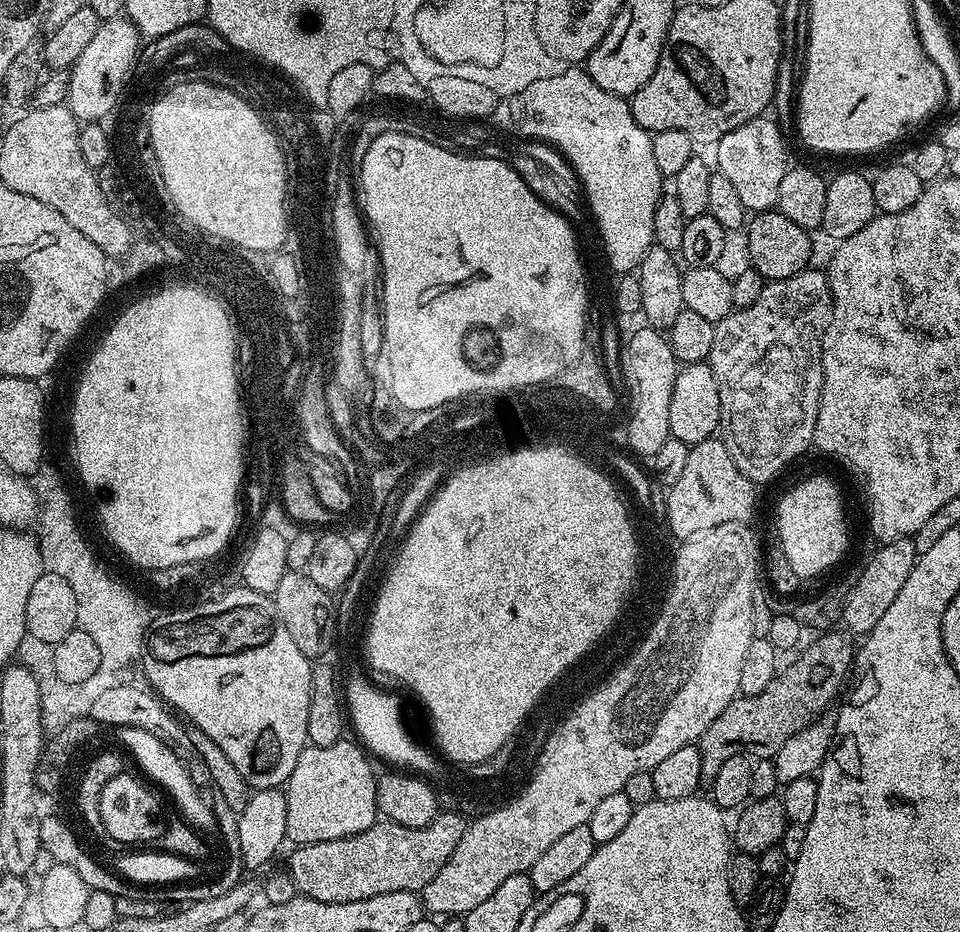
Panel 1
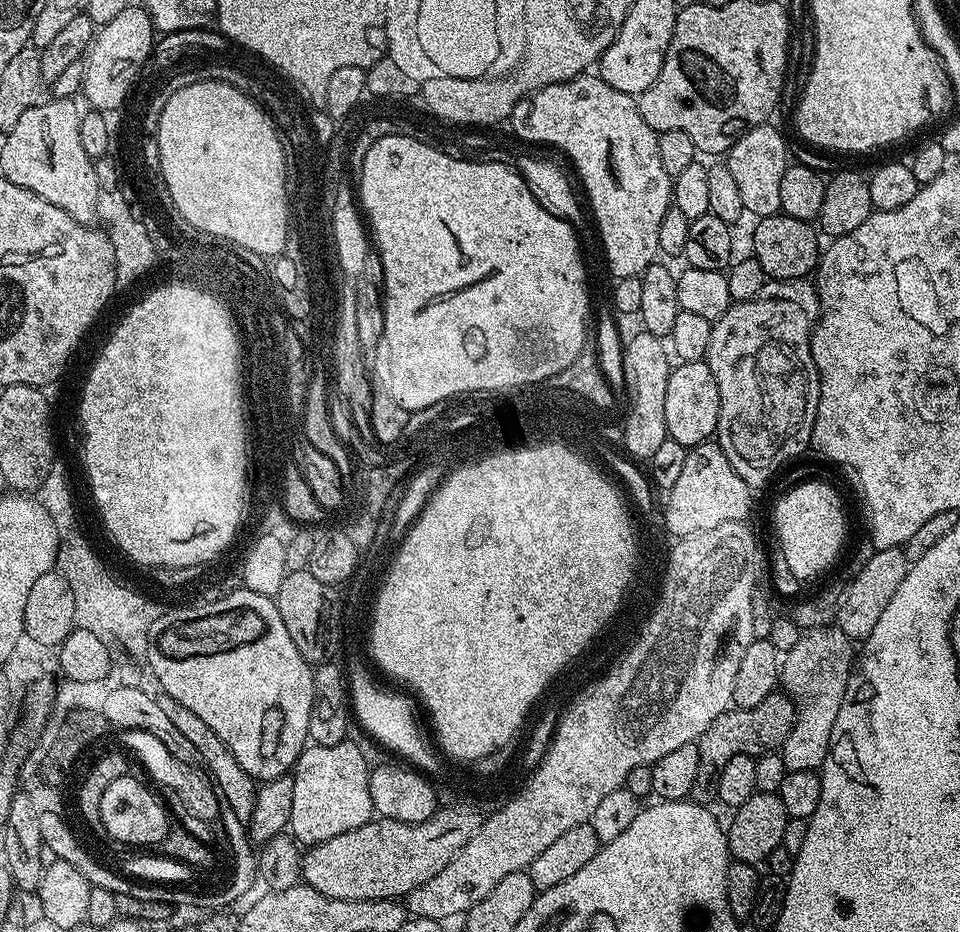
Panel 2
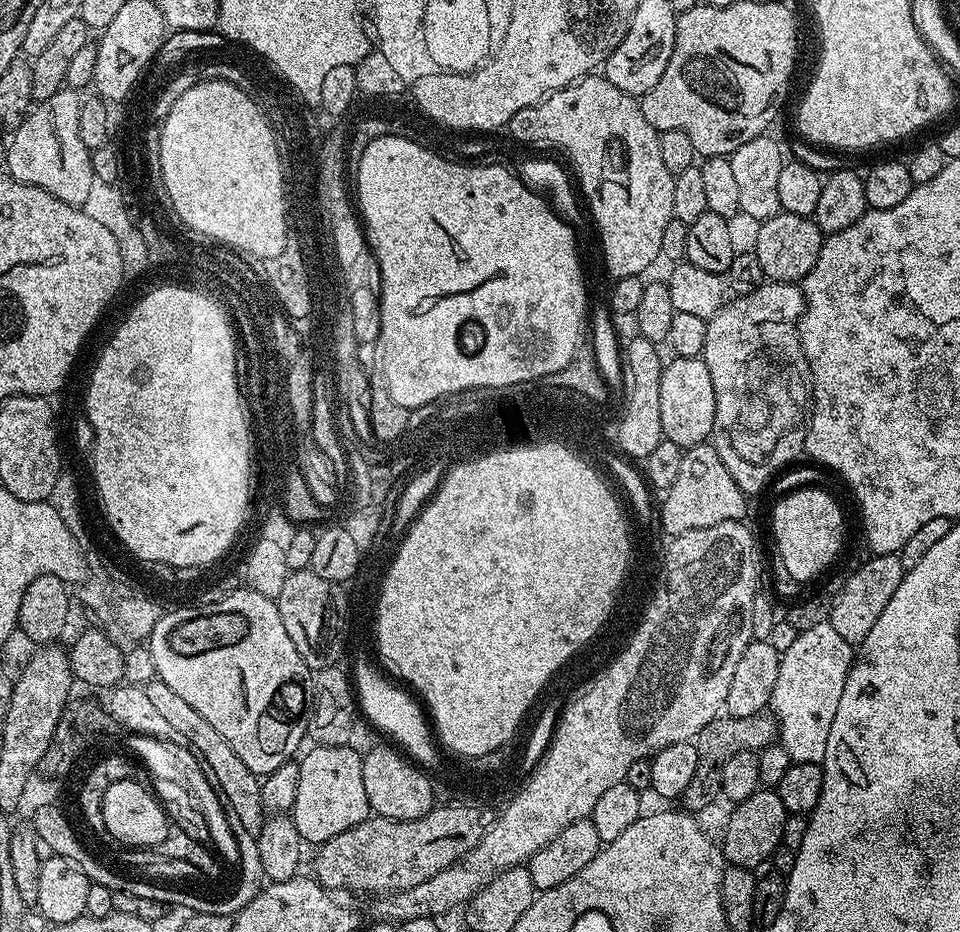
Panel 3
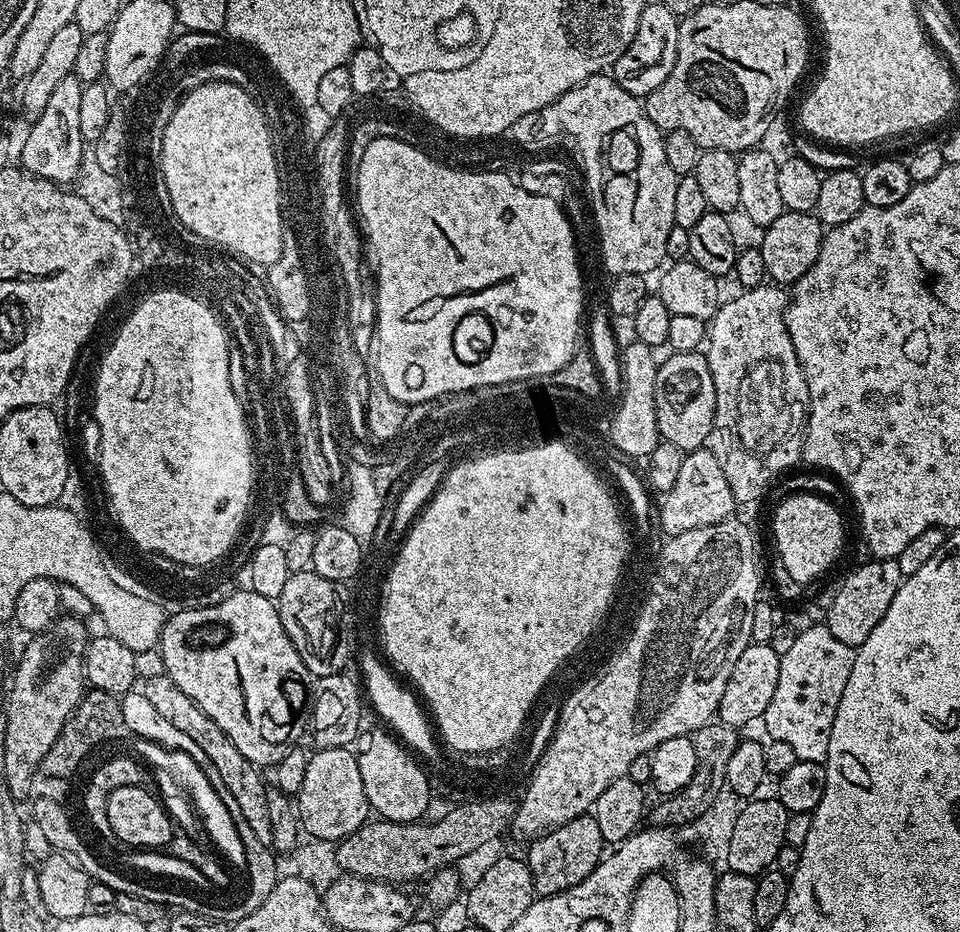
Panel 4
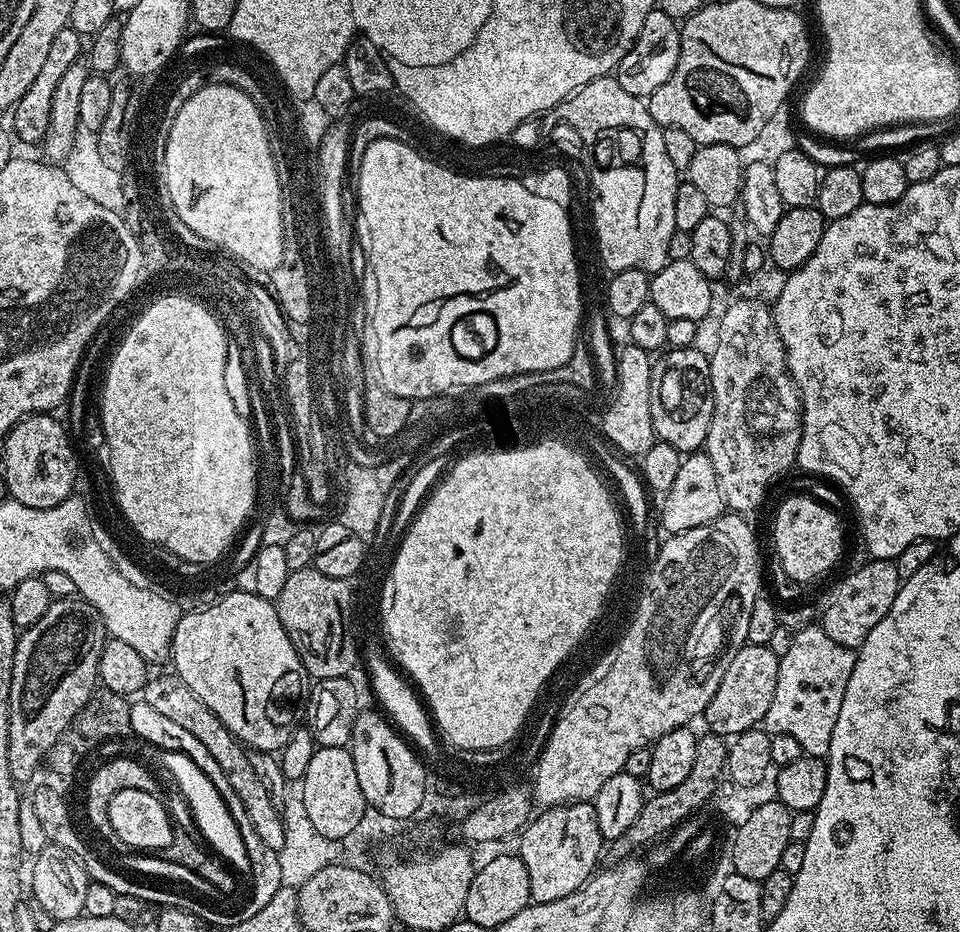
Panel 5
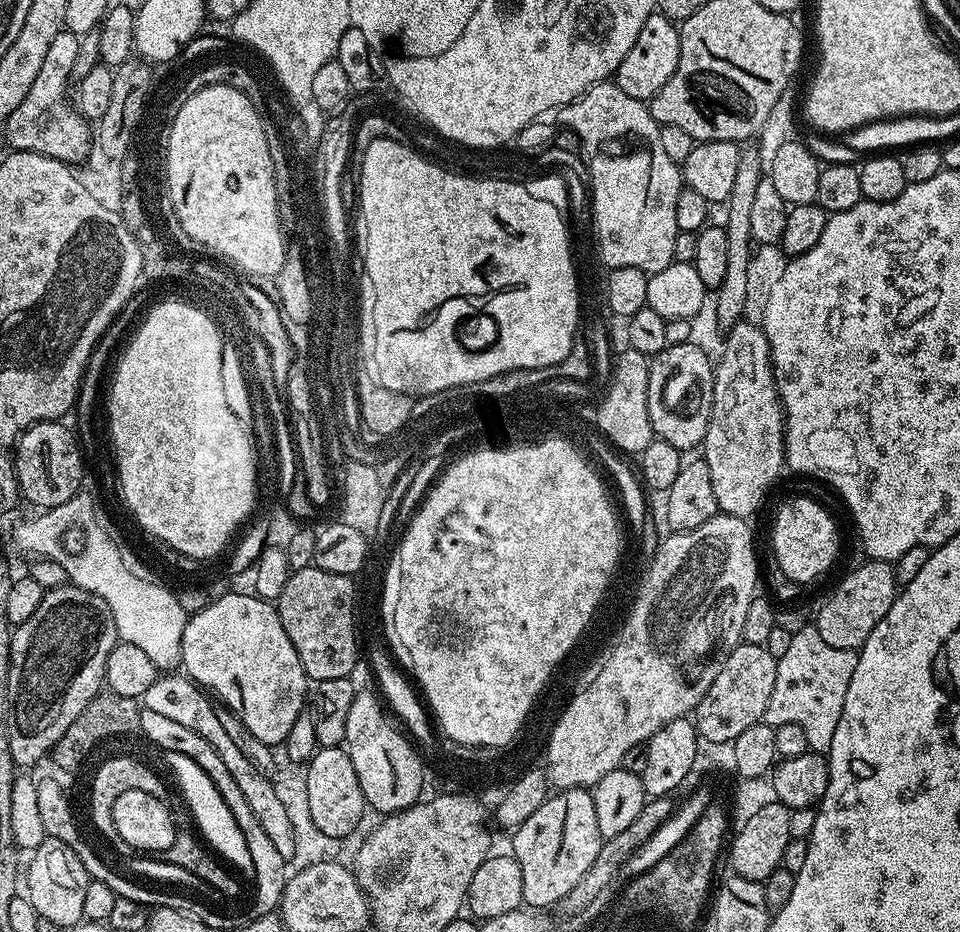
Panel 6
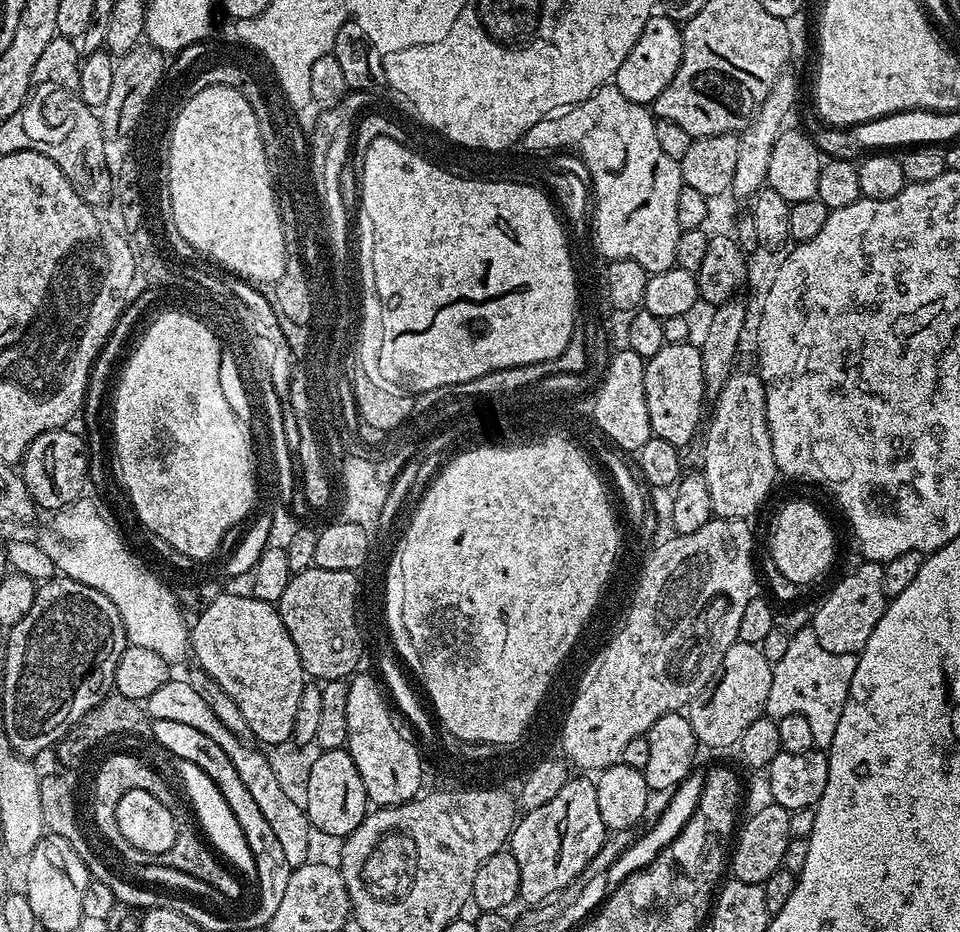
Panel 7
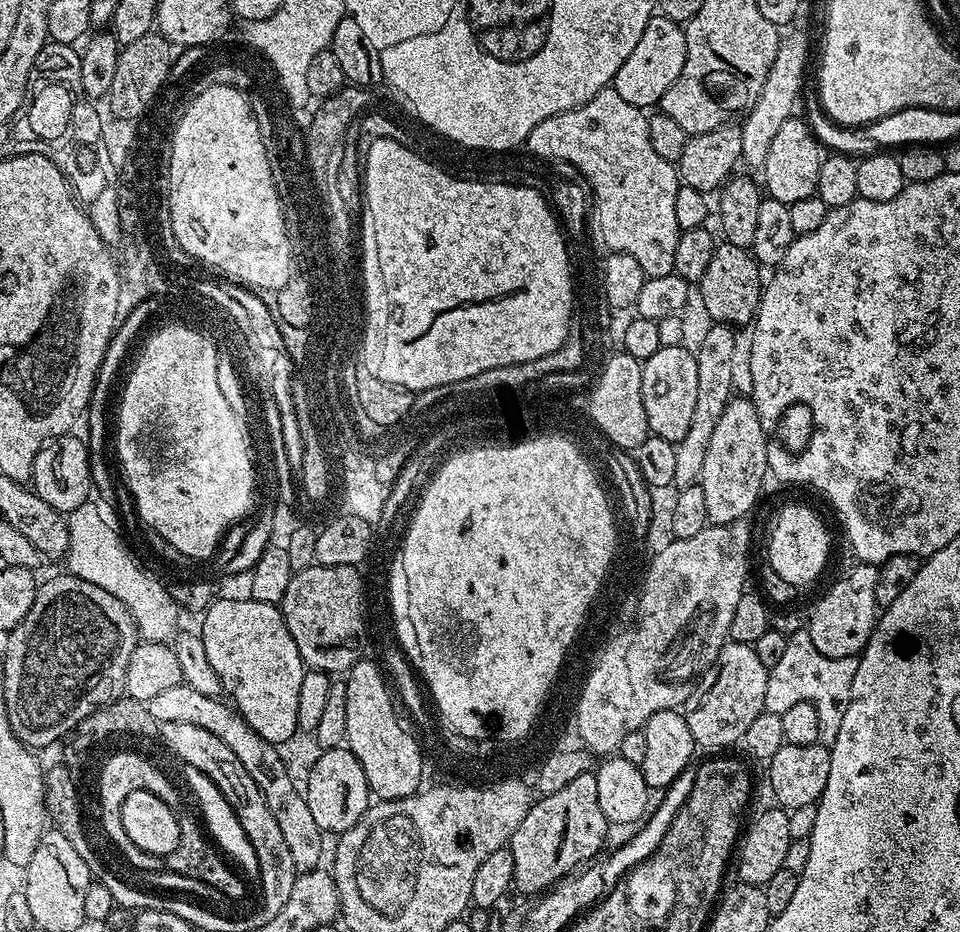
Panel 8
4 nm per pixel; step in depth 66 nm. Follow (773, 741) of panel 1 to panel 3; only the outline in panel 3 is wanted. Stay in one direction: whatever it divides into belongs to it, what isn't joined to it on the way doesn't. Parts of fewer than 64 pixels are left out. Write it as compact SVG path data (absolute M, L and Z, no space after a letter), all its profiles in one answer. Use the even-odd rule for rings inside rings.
M761 714L758 716L747 716L738 718L737 716L725 715L717 718L711 724L700 731L698 737L698 747L700 757L698 758L698 770L690 782L690 786L684 791L682 797L683 811L689 814L700 814L703 808L708 808L712 804L715 796L721 795L720 791L720 769L734 754L739 752L756 752L763 750L773 743L778 736L778 725L771 715Z

